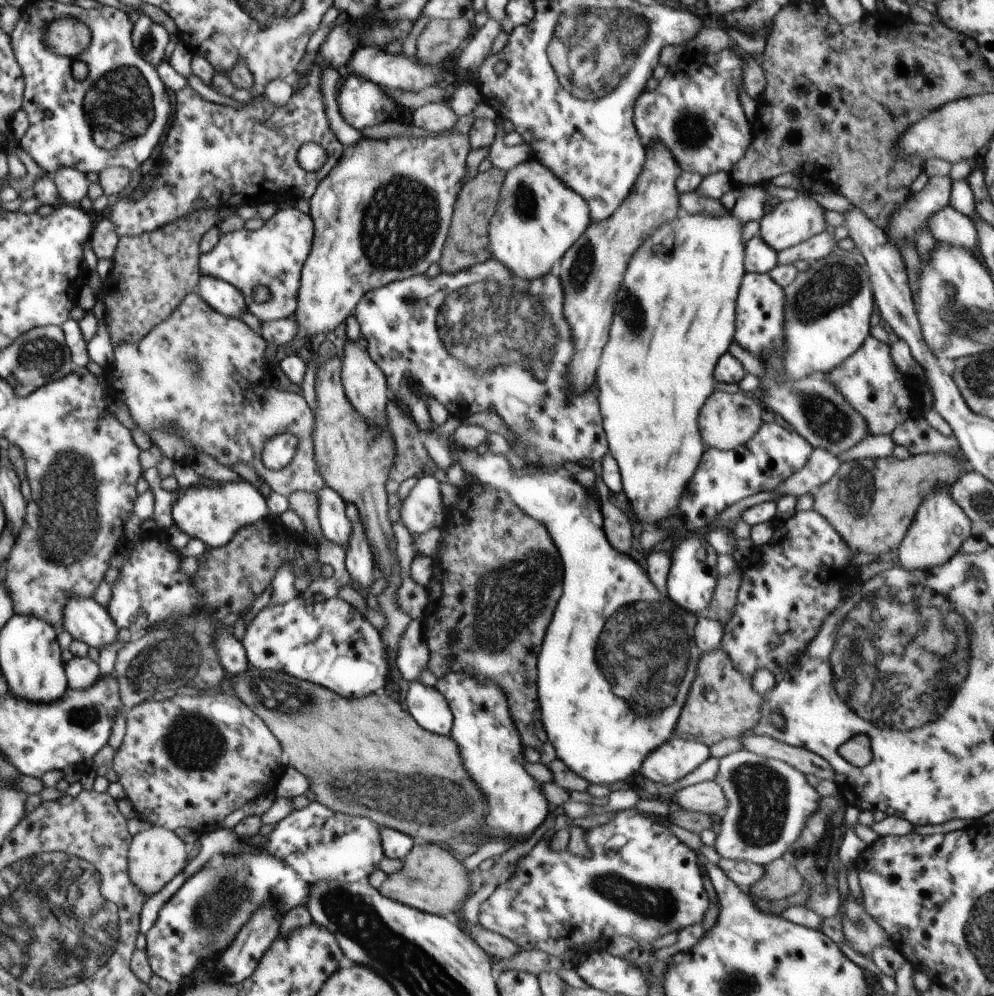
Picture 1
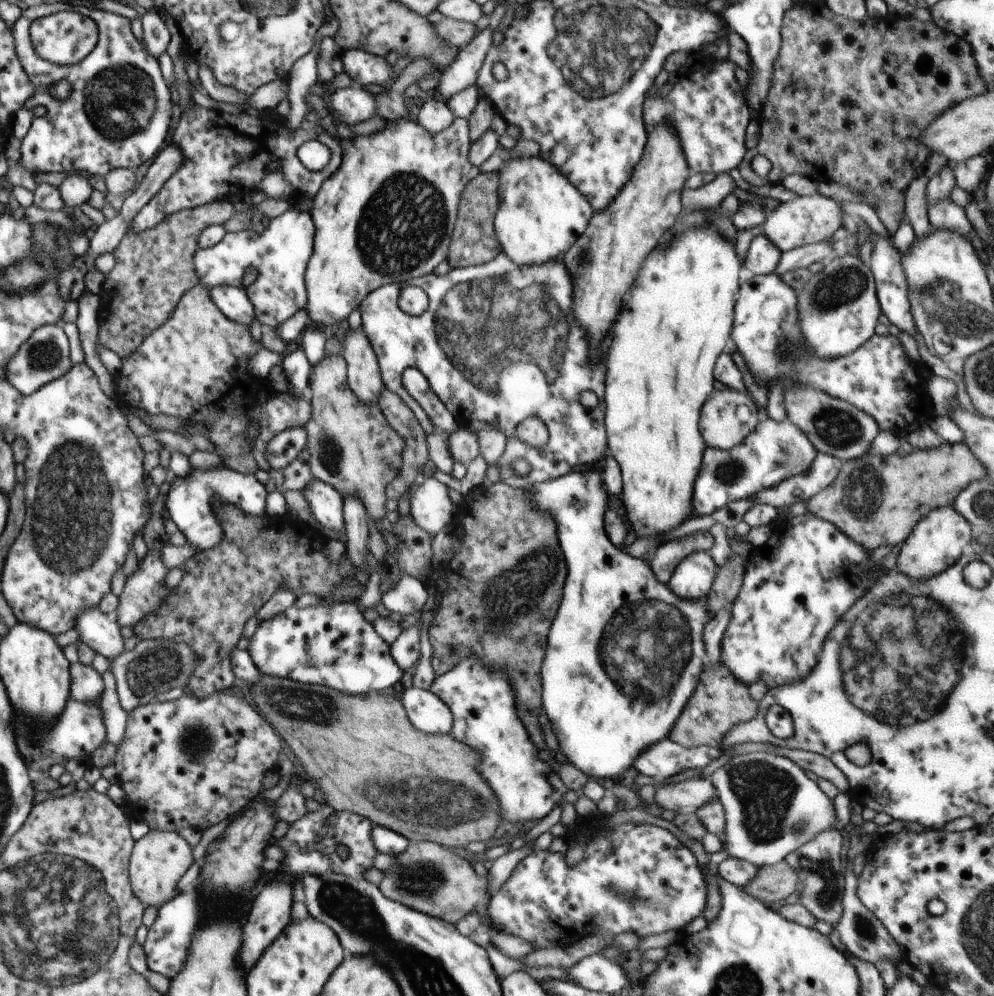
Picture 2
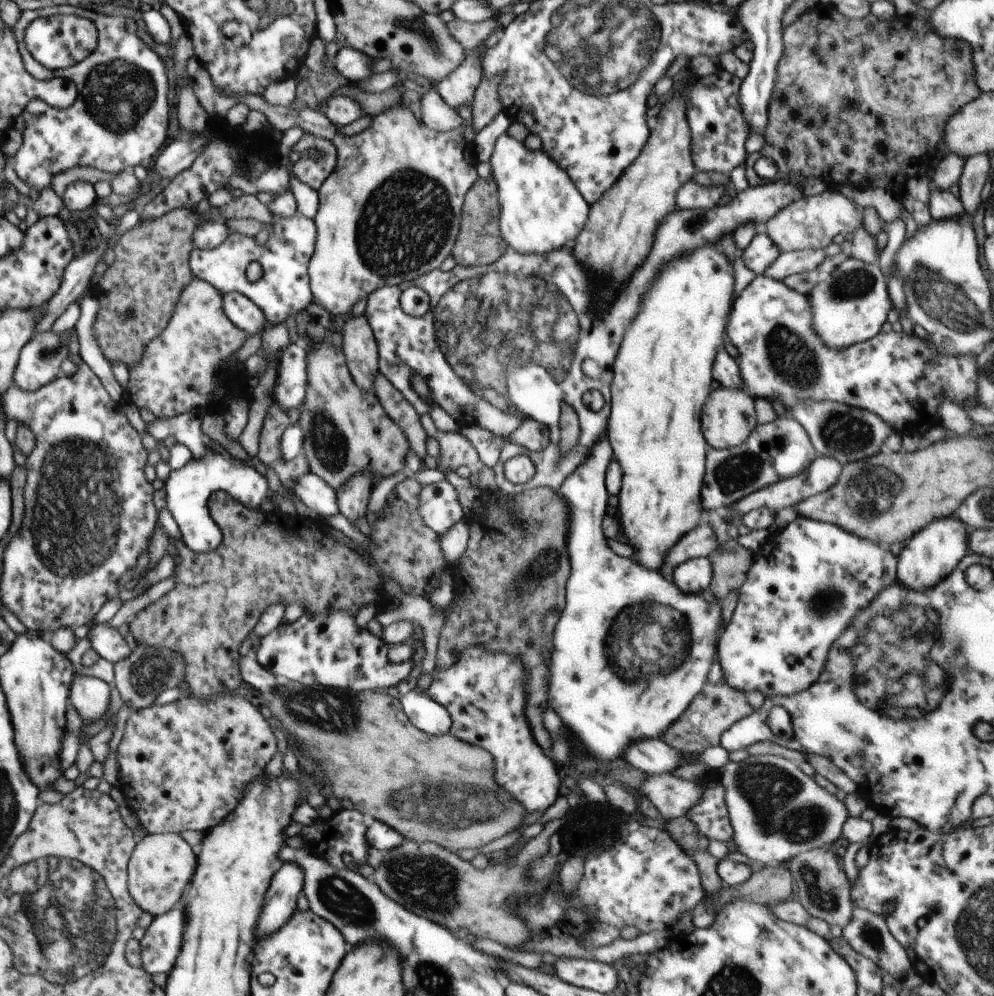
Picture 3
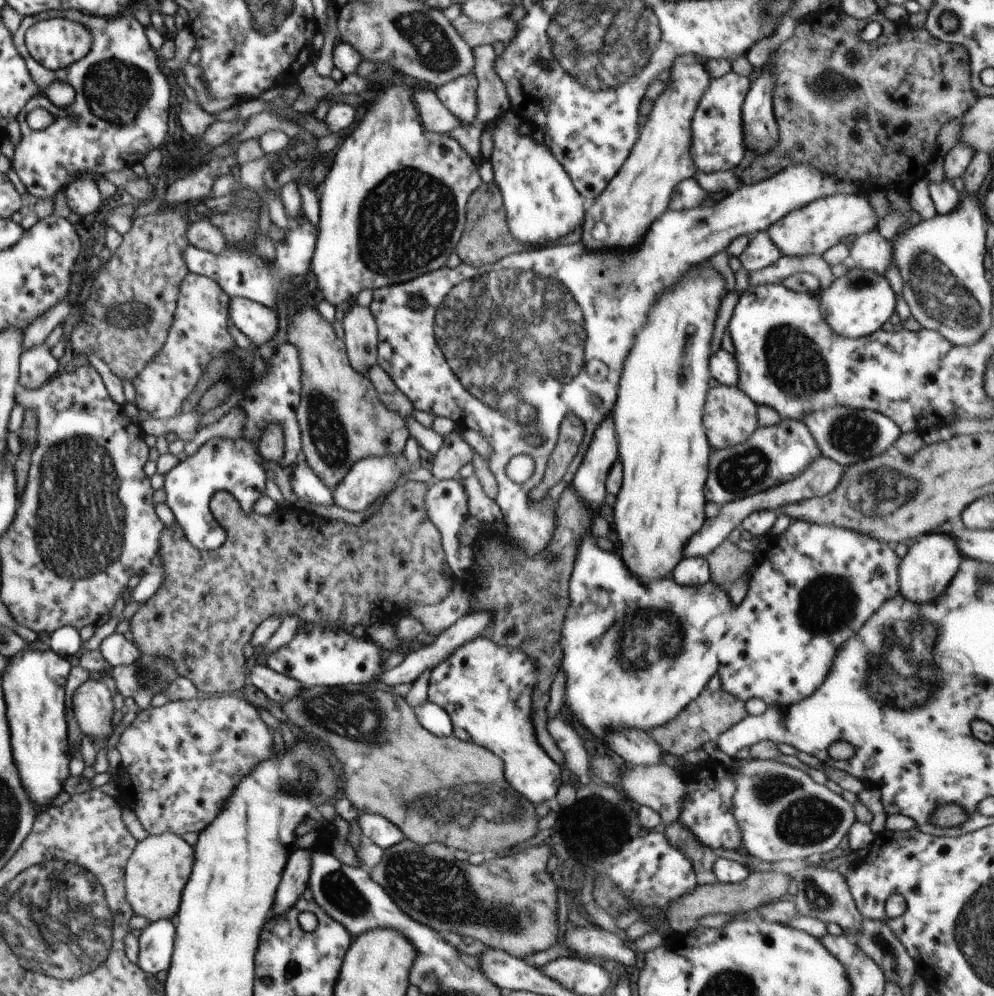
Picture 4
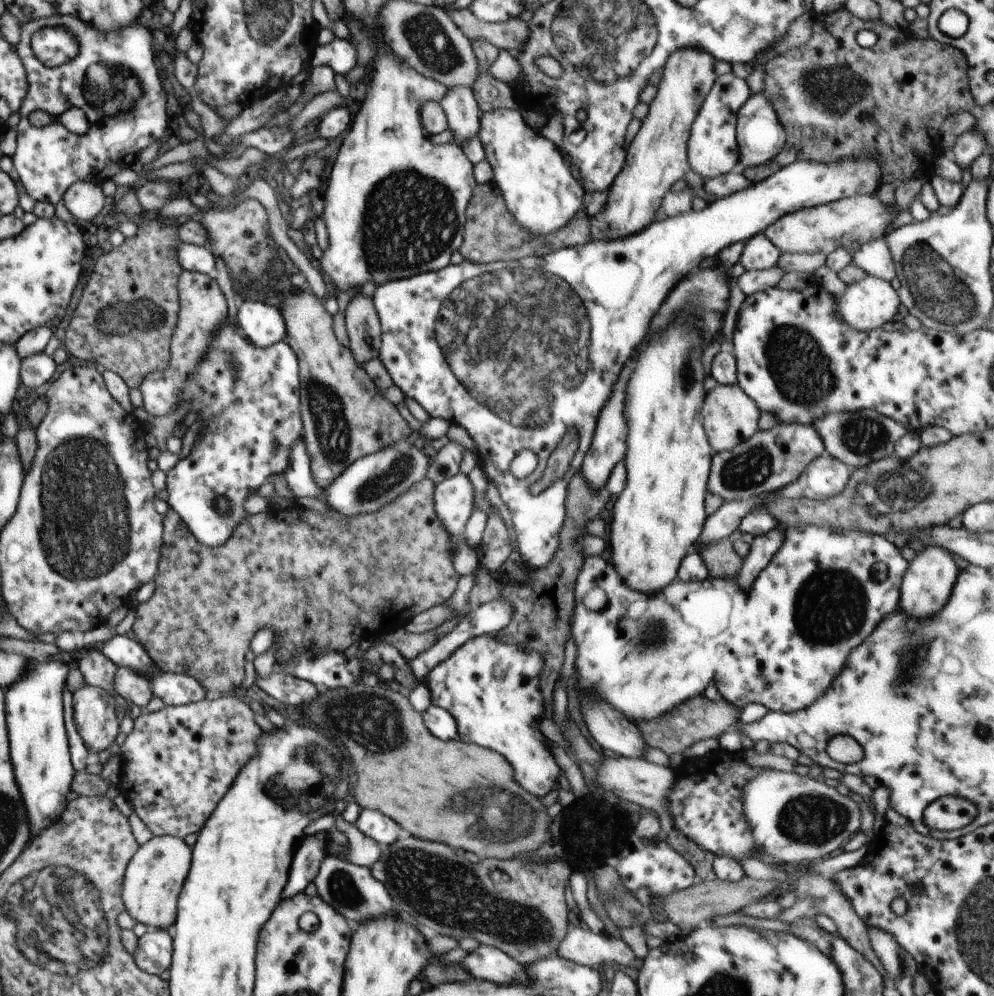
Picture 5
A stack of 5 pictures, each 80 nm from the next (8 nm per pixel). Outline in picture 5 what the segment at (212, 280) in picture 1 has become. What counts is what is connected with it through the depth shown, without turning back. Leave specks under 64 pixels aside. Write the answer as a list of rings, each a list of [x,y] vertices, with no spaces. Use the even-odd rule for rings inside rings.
[[[244,301],[236,314],[243,334],[256,346],[267,347],[285,338],[285,320],[276,306],[262,301]]]

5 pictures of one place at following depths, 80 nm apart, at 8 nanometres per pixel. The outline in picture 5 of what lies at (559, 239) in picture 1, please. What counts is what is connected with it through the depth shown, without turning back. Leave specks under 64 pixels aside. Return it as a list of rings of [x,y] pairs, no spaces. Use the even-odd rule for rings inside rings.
[[[494,109],[481,113],[479,138],[485,160],[492,167],[494,182],[516,222],[530,235],[547,235],[566,226],[582,208],[586,193],[579,181],[570,173],[560,152],[539,130],[530,127],[516,109]]]

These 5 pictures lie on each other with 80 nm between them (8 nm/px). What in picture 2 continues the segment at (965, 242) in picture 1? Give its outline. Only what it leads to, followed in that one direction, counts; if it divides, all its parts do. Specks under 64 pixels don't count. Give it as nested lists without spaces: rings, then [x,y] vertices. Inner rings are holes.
[[[950,196],[928,206],[927,214],[932,228],[956,231],[969,238],[972,230],[971,222],[965,210]]]

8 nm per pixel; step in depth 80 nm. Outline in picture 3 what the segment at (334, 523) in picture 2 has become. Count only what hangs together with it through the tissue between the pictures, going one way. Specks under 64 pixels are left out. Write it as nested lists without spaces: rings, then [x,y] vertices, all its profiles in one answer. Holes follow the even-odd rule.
[[[310,471],[299,476],[292,490],[310,510],[318,514],[320,520],[323,516],[340,513],[335,489]]]

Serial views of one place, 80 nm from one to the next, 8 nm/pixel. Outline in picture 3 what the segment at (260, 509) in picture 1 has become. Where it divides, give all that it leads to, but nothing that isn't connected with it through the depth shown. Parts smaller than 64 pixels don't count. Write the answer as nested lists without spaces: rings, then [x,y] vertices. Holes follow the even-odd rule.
[[[212,448],[205,449],[204,456],[190,459],[186,466],[172,469],[165,482],[166,507],[177,522],[181,538],[197,553],[207,553],[218,548],[223,539],[220,528],[208,511],[208,498],[224,490],[234,500],[249,509],[260,509],[262,501],[268,497],[268,480],[264,470],[255,461],[245,461],[223,454]]]

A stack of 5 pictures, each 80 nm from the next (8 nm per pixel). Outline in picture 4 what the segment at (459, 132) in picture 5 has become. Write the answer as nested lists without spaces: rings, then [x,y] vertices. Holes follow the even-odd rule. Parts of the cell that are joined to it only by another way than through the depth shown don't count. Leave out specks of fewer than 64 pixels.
[[[475,75],[459,76],[449,83],[435,88],[440,102],[461,122],[463,126],[477,125],[478,81]]]

